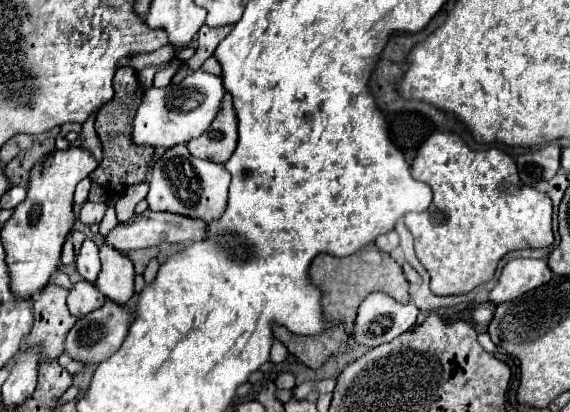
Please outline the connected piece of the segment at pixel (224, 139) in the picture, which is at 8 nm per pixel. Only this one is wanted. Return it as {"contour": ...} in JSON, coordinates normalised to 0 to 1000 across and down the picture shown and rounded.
{"contour":[[[396,228],[389,243],[389,267],[382,272],[382,282],[368,301],[368,311],[354,330],[347,330],[326,350],[333,374],[344,383],[354,383],[354,388],[393,398],[407,379],[414,345],[418,345],[414,301],[418,301],[418,291],[414,291],[407,233]]]}

